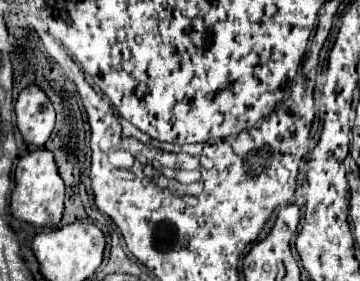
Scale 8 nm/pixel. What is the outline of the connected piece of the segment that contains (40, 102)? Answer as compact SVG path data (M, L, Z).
M36 83L28 85L16 99L16 123L26 143L42 147L56 121L56 111L44 93L44 89Z

